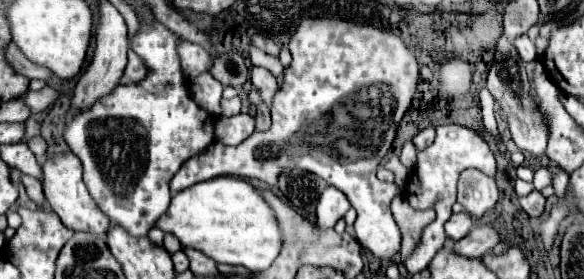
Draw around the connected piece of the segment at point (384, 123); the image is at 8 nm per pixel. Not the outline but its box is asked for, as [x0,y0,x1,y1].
[170,18,420,262]

